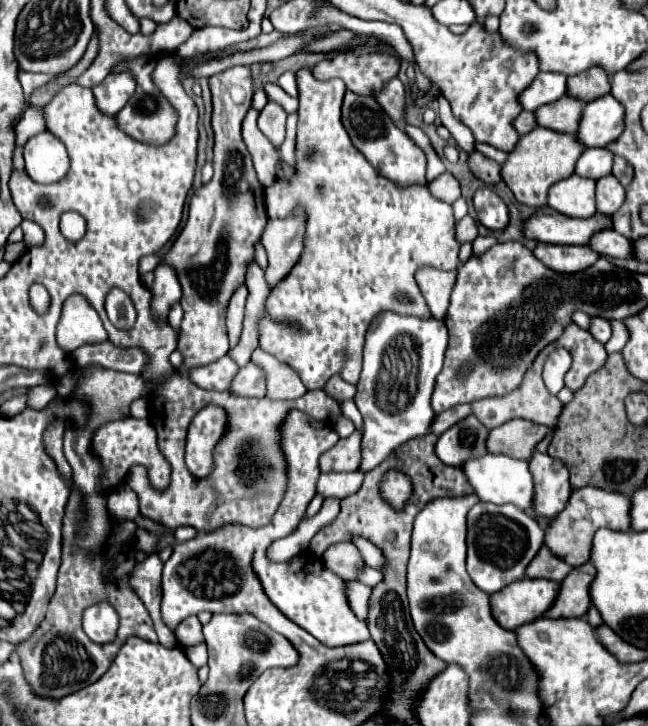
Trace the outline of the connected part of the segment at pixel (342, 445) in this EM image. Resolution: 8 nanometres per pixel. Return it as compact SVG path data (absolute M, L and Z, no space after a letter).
M354 431L348 439L340 439L334 449L326 451L320 457L322 473L342 473L342 471L356 471L360 463L360 439L362 433Z

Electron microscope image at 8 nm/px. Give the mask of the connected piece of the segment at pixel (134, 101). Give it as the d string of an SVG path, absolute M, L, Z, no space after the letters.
M140 57L140 59L132 59L126 61L124 65L128 65L136 77L136 93L134 97L128 101L128 105L124 105L124 109L114 117L116 125L128 133L130 137L138 139L138 141L148 141L148 143L166 143L172 135L174 135L174 125L176 125L176 113L174 109L168 105L168 101L154 89L152 85L152 71L156 61Z

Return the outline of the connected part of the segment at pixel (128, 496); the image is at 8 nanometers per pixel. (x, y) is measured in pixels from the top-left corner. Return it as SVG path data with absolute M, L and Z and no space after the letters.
M120 487L108 495L108 511L112 511L116 517L126 517L128 521L134 521L136 515L140 515L140 505L136 493L132 493L130 487Z

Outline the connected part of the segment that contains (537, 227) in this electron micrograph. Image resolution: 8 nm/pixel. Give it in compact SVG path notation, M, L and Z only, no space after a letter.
M544 207L538 209L522 223L526 239L548 245L584 245L596 231L612 227L610 217L596 213L590 219L572 219L562 213Z

